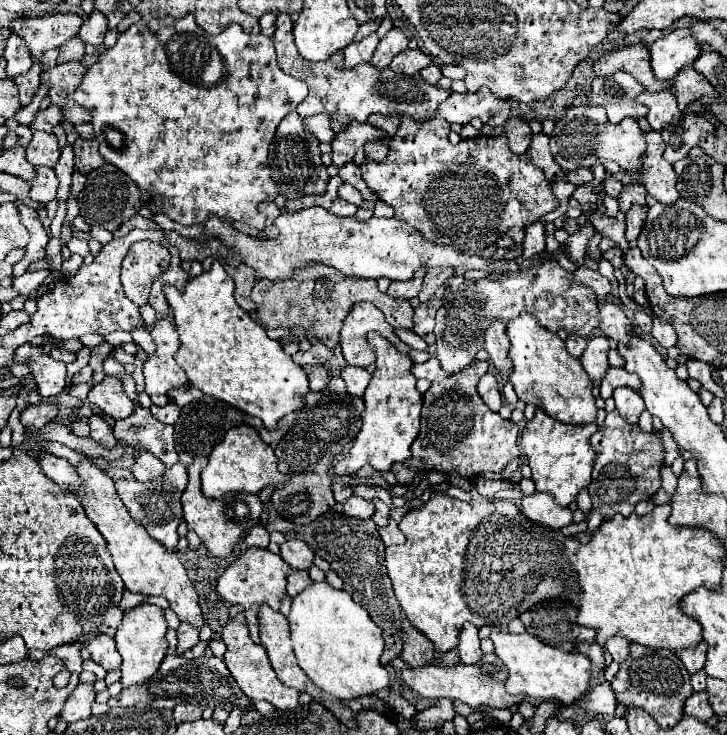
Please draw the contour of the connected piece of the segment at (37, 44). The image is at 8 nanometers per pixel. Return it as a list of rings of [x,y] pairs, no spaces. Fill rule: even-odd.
[[[54,13],[46,17],[28,17],[24,21],[16,19],[10,23],[10,29],[28,43],[34,57],[40,57],[48,49],[58,49],[78,35],[82,21],[84,19],[76,13]]]

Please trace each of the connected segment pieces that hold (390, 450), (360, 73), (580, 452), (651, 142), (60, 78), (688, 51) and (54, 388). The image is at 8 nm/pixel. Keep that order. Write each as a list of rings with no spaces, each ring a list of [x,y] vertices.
[[[374,331],[368,335],[368,341],[376,353],[376,369],[364,393],[364,425],[362,431],[356,435],[352,449],[344,455],[342,461],[334,463],[332,473],[336,475],[352,475],[364,465],[370,465],[378,471],[388,471],[392,463],[406,461],[410,457],[410,445],[414,443],[420,431],[422,395],[418,393],[416,379],[412,375],[414,361],[408,355],[402,355],[392,343],[388,343]]]
[[[280,13],[276,19],[276,33],[274,33],[274,43],[276,43],[276,53],[278,53],[278,65],[284,73],[304,81],[310,89],[308,97],[298,105],[298,115],[300,117],[310,117],[316,113],[328,113],[330,115],[330,123],[332,129],[344,131],[348,127],[350,121],[358,121],[358,123],[366,123],[366,119],[372,113],[386,113],[386,115],[408,115],[414,117],[416,121],[428,119],[438,103],[442,103],[448,93],[428,85],[426,81],[422,81],[418,75],[398,75],[394,73],[390,67],[386,69],[376,69],[370,63],[360,63],[354,69],[344,69],[344,55],[342,51],[334,53],[328,61],[320,61],[320,63],[310,63],[306,59],[302,59],[296,51],[294,39],[292,39],[292,19],[286,13]]]
[[[536,409],[534,419],[526,421],[526,427],[520,435],[520,445],[528,457],[528,465],[532,467],[532,479],[536,483],[536,491],[552,493],[562,507],[574,501],[580,489],[590,485],[596,451],[588,439],[596,431],[598,431],[596,423],[566,425],[546,415],[542,409]]]
[[[660,131],[646,133],[646,151],[642,155],[642,183],[648,195],[658,203],[674,203],[680,193],[676,189],[676,173],[672,165],[662,157],[664,141]]]
[[[80,61],[62,63],[48,71],[42,71],[40,83],[44,87],[48,87],[50,103],[58,105],[60,109],[68,109],[72,105],[72,103],[68,103],[68,95],[78,89],[84,73],[86,73],[86,67],[82,67]]]
[[[674,29],[672,33],[656,39],[648,45],[654,77],[660,81],[672,79],[682,67],[690,65],[698,57],[698,43],[692,39],[690,29]]]
[[[22,345],[16,349],[16,361],[30,359],[30,371],[38,385],[38,393],[44,399],[50,399],[66,389],[66,363],[54,361],[50,355],[44,355],[36,345]]]

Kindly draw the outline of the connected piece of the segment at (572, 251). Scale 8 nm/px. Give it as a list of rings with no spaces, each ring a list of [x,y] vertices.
[[[586,221],[584,227],[580,227],[580,231],[576,231],[574,235],[568,237],[566,241],[566,247],[568,247],[568,255],[570,255],[570,261],[574,261],[576,265],[582,265],[582,259],[586,255],[586,247],[588,247],[588,241],[590,237],[596,233],[594,225],[590,221]]]

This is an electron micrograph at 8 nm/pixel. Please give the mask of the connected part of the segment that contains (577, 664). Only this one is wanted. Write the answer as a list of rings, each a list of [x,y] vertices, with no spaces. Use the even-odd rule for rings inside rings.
[[[498,631],[498,633],[492,633],[490,639],[494,641],[498,659],[510,671],[508,681],[506,681],[506,691],[510,691],[512,695],[526,695],[532,699],[544,699],[544,701],[556,701],[556,703],[570,705],[588,691],[592,667],[586,655],[564,653],[560,649],[540,643],[530,633],[512,635],[508,631]]]

